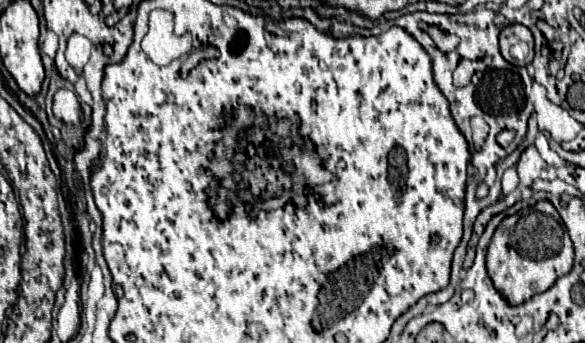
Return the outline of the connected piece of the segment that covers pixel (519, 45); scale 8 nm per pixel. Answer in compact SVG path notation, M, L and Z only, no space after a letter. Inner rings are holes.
M524 25L504 27L499 35L499 46L503 58L514 66L527 66L533 60L534 38Z

